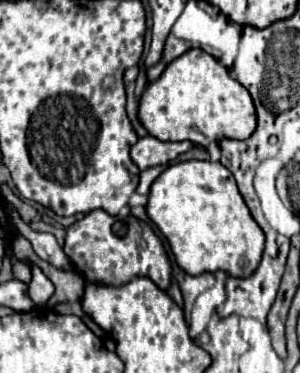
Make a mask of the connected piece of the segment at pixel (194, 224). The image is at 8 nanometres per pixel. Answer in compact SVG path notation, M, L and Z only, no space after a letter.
M177 162L151 186L147 214L167 238L181 270L191 276L223 270L233 278L251 276L263 254L265 232L253 220L233 174L219 162Z

